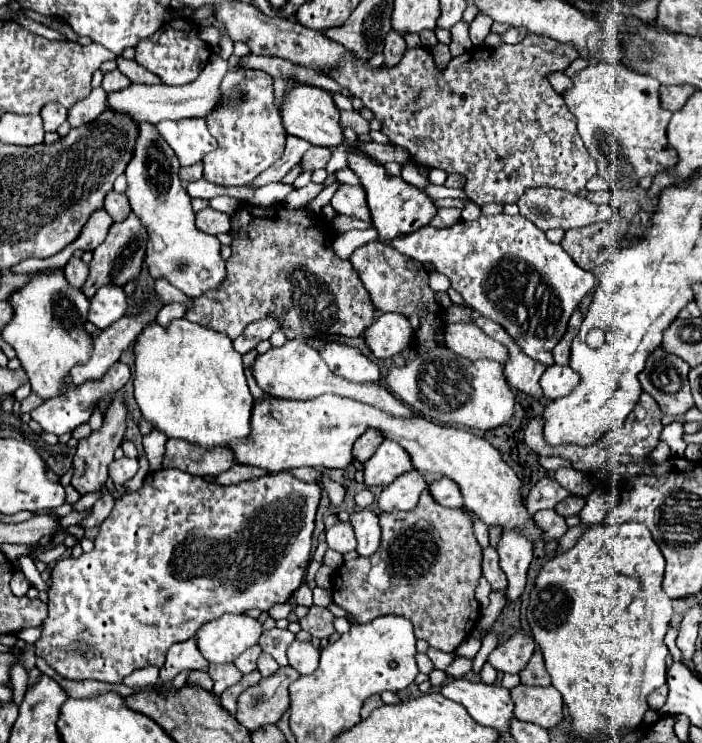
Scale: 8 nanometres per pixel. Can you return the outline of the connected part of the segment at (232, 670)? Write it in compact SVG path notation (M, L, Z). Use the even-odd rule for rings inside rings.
M226 663L226 665L210 665L210 677L214 681L214 695L222 695L224 689L236 685L242 679L242 673L236 669L234 663Z

